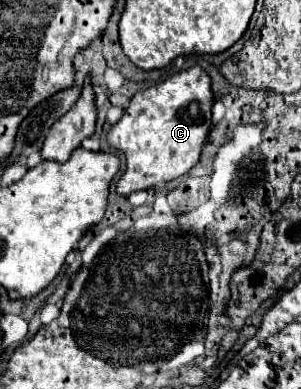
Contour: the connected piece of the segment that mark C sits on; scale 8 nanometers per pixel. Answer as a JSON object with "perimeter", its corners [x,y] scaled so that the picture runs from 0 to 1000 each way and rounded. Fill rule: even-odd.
{"perimeter":[[[661,167],[581,188],[515,224],[449,239],[409,301],[355,347],[362,373],[409,388],[422,404],[422,434],[389,465],[389,496],[422,506],[455,486],[561,470],[635,440],[694,352],[701,275],[701,198]]]}

